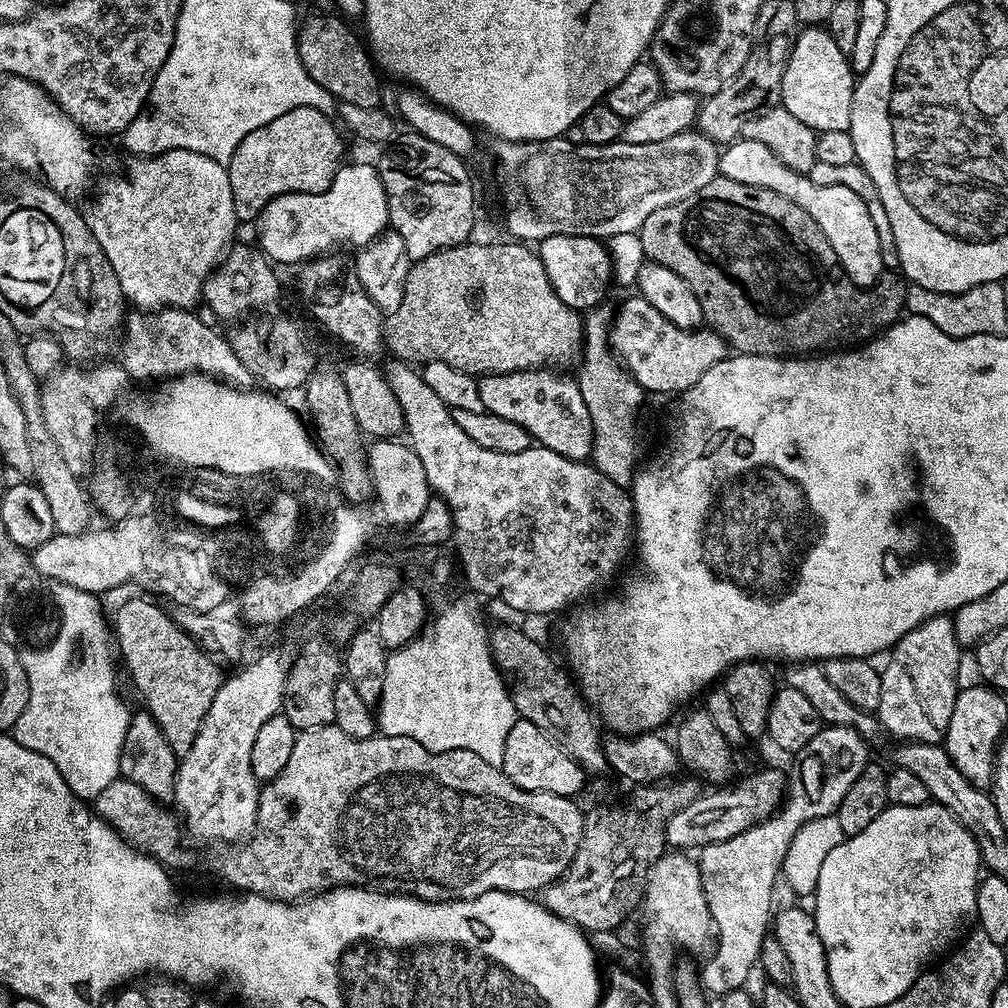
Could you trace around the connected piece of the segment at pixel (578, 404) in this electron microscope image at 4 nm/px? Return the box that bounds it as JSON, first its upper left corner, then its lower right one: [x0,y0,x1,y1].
[476,366,592,461]

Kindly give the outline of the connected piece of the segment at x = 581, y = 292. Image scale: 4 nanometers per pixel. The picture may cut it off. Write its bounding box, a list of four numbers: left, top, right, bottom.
[538,234,613,310]

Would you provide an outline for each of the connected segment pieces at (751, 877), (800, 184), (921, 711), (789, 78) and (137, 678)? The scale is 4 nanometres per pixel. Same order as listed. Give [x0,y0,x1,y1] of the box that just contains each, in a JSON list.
[[698,724,870,998],[718,138,885,288],[878,615,962,744],[780,41,854,134],[116,596,225,750]]

